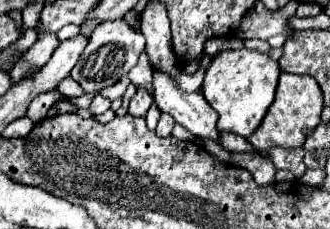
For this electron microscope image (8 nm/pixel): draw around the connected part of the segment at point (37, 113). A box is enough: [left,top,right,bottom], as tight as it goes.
[26,89,69,123]

